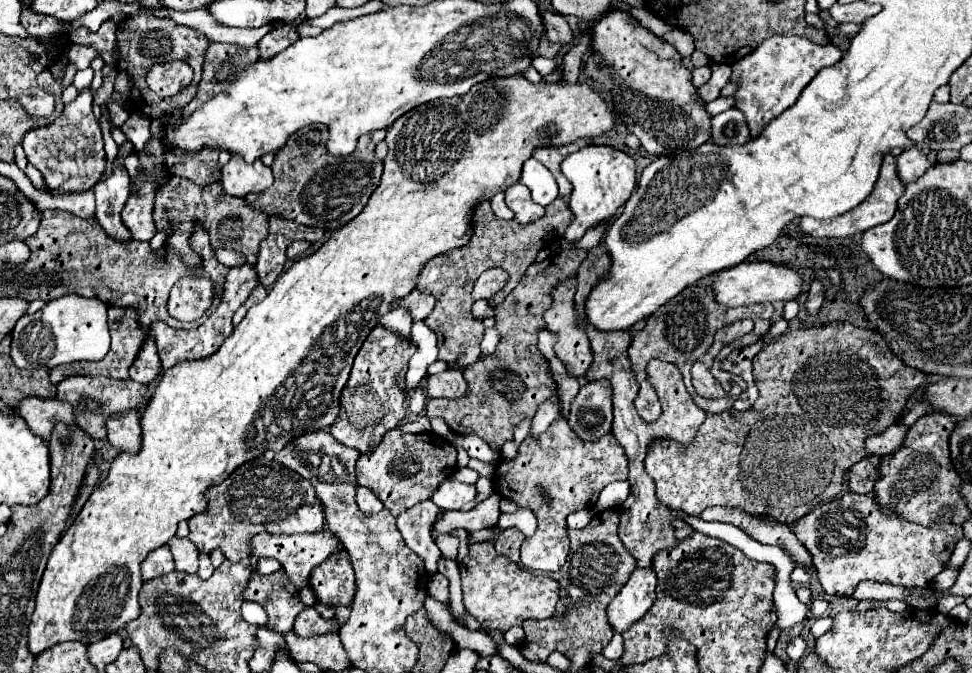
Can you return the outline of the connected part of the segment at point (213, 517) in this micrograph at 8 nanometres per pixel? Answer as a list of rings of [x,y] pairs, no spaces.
[[[258,457],[244,463],[224,483],[206,489],[204,497],[208,507],[206,511],[196,513],[192,519],[188,519],[188,539],[198,547],[198,551],[204,553],[210,553],[212,549],[220,547],[228,561],[250,559],[250,543],[252,537],[256,537],[258,533],[316,533],[326,529],[328,525],[324,507],[320,505],[312,483],[276,461],[266,461],[266,457]]]

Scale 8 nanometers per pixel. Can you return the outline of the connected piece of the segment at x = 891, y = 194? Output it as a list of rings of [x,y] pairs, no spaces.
[[[884,155],[880,177],[878,177],[878,181],[874,185],[874,191],[872,191],[872,195],[868,199],[864,199],[864,203],[860,203],[860,207],[854,207],[852,211],[848,211],[848,213],[844,213],[840,217],[828,219],[828,221],[816,221],[812,217],[802,217],[798,227],[804,233],[814,235],[814,237],[848,237],[848,235],[854,235],[854,233],[864,233],[866,229],[882,225],[882,223],[892,219],[892,215],[896,211],[896,203],[898,203],[902,193],[904,193],[904,183],[896,175],[896,161],[894,161],[892,155]]]

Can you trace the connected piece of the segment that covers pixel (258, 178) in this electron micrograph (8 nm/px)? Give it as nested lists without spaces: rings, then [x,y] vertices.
[[[232,155],[232,159],[222,167],[222,189],[234,197],[246,197],[248,193],[260,193],[274,183],[272,169],[264,165],[260,159],[254,163],[246,163],[240,155]]]

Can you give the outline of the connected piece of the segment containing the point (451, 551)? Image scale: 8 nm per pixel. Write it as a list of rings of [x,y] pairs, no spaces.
[[[440,534],[434,538],[438,545],[442,556],[448,559],[455,560],[458,556],[459,539],[452,540],[450,535]]]

